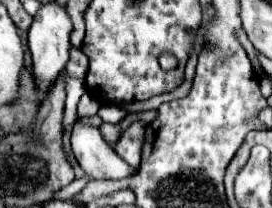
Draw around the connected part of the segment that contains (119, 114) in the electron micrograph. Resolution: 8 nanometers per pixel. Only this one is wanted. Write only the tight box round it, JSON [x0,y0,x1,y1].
[98,106,126,124]

